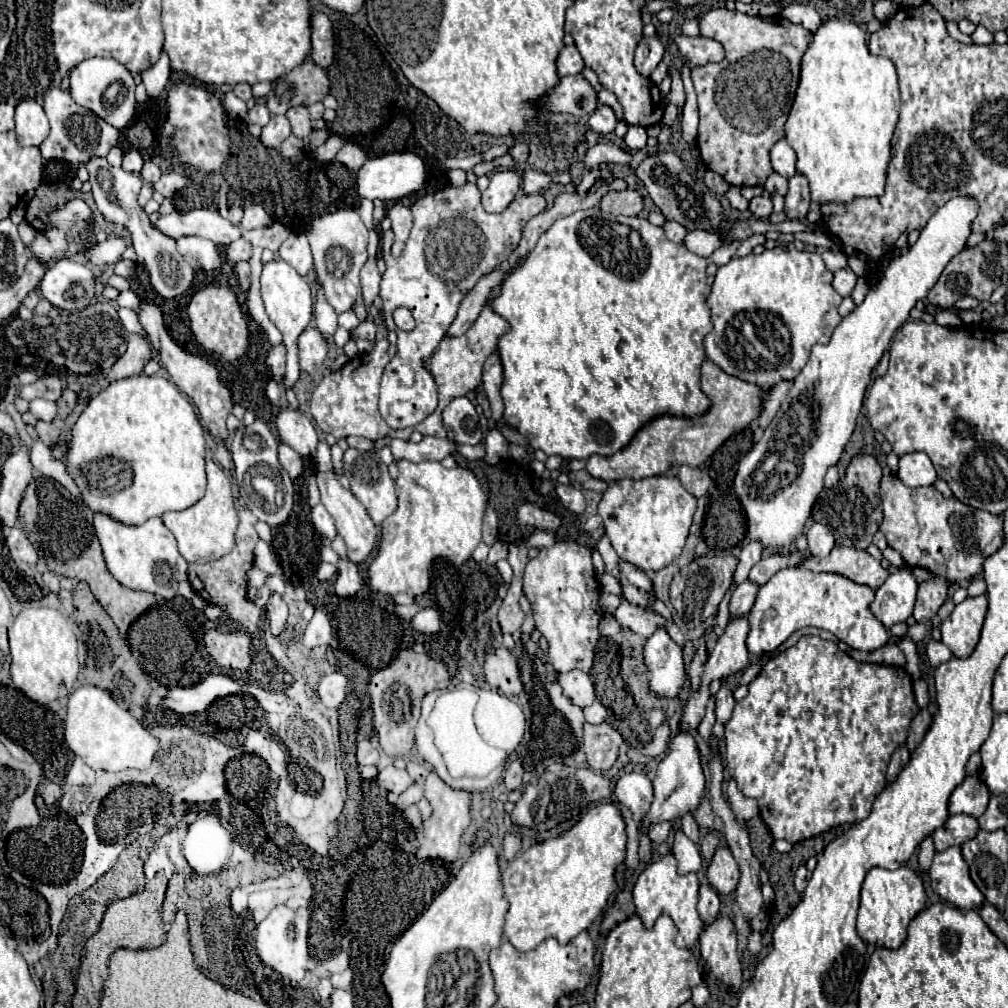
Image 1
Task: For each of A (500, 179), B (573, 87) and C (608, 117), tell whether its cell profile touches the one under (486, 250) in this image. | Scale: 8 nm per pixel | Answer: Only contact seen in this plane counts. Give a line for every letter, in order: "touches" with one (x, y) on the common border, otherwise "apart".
A: touches (496, 212)
B: apart
C: apart

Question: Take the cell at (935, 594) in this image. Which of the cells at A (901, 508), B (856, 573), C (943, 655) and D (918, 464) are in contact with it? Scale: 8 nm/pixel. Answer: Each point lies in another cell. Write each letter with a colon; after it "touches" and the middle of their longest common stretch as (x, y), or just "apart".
A: touches (944, 577)
B: apart
C: apart
D: apart

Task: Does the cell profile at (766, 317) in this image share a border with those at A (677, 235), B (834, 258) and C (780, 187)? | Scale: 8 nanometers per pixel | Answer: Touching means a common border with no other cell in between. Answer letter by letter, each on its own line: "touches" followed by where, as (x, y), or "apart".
A: apart
B: touches (825, 263)
C: apart

